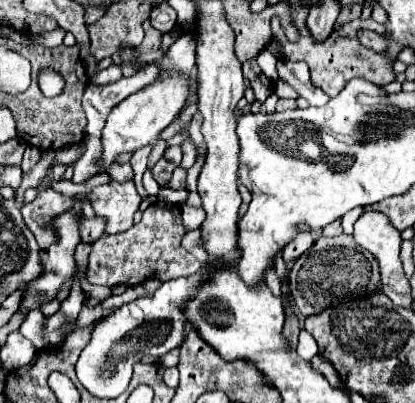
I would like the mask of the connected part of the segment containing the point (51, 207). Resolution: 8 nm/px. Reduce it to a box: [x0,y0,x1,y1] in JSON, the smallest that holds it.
[22,187,72,247]

